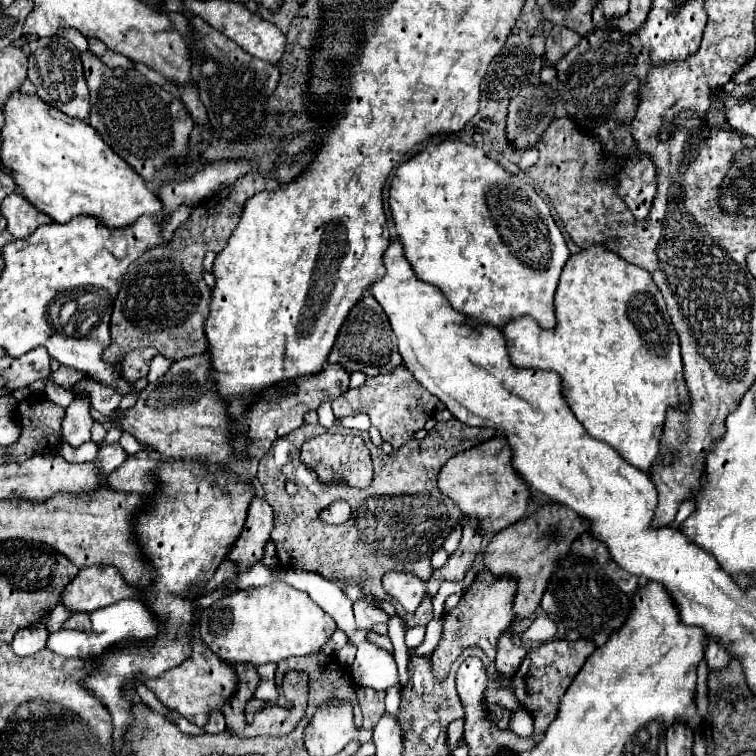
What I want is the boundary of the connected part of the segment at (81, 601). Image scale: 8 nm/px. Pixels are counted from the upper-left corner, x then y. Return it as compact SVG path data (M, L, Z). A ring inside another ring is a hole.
M91 566L79 570L77 578L65 588L61 602L75 612L93 612L125 598L141 600L143 592L129 586L115 566Z

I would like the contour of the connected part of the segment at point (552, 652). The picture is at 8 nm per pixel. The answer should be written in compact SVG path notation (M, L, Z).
M553 640L553 642L547 642L539 648L531 650L525 656L523 664L519 666L517 674L513 676L513 690L519 698L519 702L533 714L535 736L541 736L547 730L547 726L551 724L551 720L555 720L563 694L567 692L571 680L577 676L577 672L585 664L585 660L593 654L593 650L595 650L595 644L589 640L575 640L575 642Z

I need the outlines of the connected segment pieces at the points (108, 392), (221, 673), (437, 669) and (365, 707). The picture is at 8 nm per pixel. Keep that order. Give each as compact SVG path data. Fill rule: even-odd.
M83 378L79 384L75 384L73 387L75 393L82 390L87 390L91 394L91 406L105 416L111 416L121 402L121 394L117 390L107 388L91 378Z
M191 638L191 656L183 664L163 672L163 676L159 676L159 678L143 678L143 684L149 690L153 690L155 696L167 708L173 708L181 716L185 716L189 722L203 726L207 722L209 712L213 708L221 708L225 704L225 700L229 700L229 696L235 692L237 676L231 666L227 666L223 660L219 660L207 648L207 644L203 644L203 640Z
M481 570L477 574L475 582L469 586L465 596L461 596L457 608L453 608L443 616L443 638L435 648L435 652L431 654L435 678L443 680L449 674L451 664L457 660L457 654L461 654L469 644L483 648L483 652L491 660L495 660L497 638L511 626L515 618L513 614L515 592L517 592L515 576L493 576L489 570Z
M369 688L363 690L361 710L365 714L365 742L367 742L367 740L371 740L373 728L385 712L385 692L375 692Z

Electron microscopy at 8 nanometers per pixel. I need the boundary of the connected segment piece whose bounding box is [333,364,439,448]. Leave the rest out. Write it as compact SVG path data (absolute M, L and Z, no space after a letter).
M401 364L395 368L395 372L381 374L377 378L367 378L365 384L359 388L351 388L343 392L339 398L333 400L333 412L335 416L355 416L359 412L369 414L371 424L379 428L385 442L389 442L393 448L403 446L413 438L417 430L425 426L425 422L433 416L437 398L429 394L421 384L413 380L413 376L407 372L407 368Z

